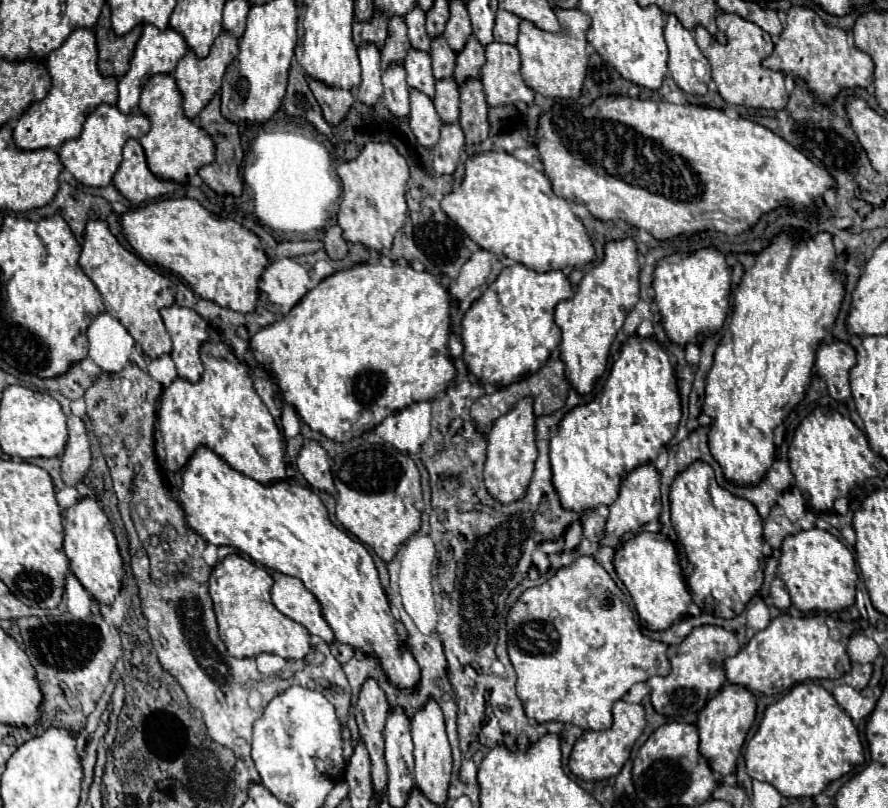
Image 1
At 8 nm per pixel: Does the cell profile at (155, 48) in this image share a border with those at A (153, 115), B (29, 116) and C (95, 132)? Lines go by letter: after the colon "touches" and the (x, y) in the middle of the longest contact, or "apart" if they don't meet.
A: touches (147, 82)
B: touches (117, 91)
C: touches (123, 112)

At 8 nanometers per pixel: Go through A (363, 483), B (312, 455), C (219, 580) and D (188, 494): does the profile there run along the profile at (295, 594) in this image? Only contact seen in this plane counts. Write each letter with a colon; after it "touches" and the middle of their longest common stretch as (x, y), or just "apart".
A: apart
B: apart
C: touches (281, 611)
D: touches (314, 598)

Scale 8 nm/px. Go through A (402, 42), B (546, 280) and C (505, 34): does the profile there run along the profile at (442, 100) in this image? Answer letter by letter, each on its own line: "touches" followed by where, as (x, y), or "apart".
A: apart
B: apart
C: apart

